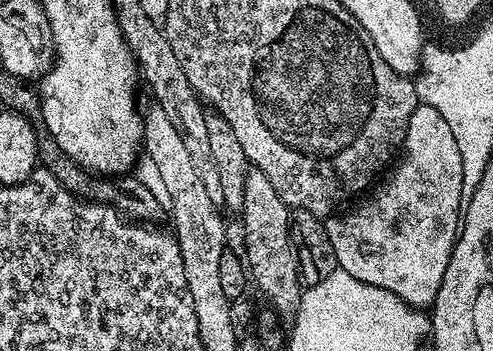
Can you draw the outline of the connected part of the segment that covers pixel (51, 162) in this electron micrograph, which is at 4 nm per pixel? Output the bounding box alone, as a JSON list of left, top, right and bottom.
[34,125,165,223]

